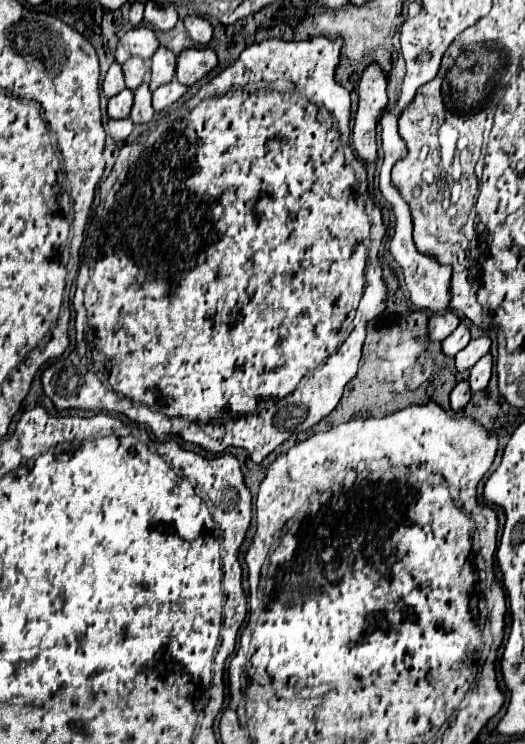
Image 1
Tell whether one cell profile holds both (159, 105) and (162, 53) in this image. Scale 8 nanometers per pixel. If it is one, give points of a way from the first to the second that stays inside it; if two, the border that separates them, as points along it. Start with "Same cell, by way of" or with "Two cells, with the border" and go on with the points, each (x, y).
Two cells, with the border (152, 93), (154, 93), (160, 86), (163, 86), (164, 84), (167, 84), (168, 82), (171, 82), (173, 79), (175, 79)

